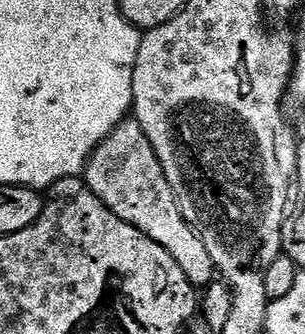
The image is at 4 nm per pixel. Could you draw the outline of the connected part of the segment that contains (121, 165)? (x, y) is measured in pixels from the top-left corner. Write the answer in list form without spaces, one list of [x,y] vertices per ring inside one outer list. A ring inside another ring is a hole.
[[[135,118],[122,120],[121,125],[90,154],[83,179],[91,194],[95,194],[111,214],[123,218],[123,222],[131,222],[131,226],[147,234],[151,242],[159,242],[159,246],[179,262],[179,270],[187,274],[194,288],[201,290],[206,284],[214,283],[211,254],[207,254],[207,246],[203,246],[203,238],[199,238],[187,218],[183,218],[171,182],[167,182],[167,174],[163,174],[159,154],[155,154],[155,146],[151,146],[147,134],[143,134],[143,126],[139,126]]]

